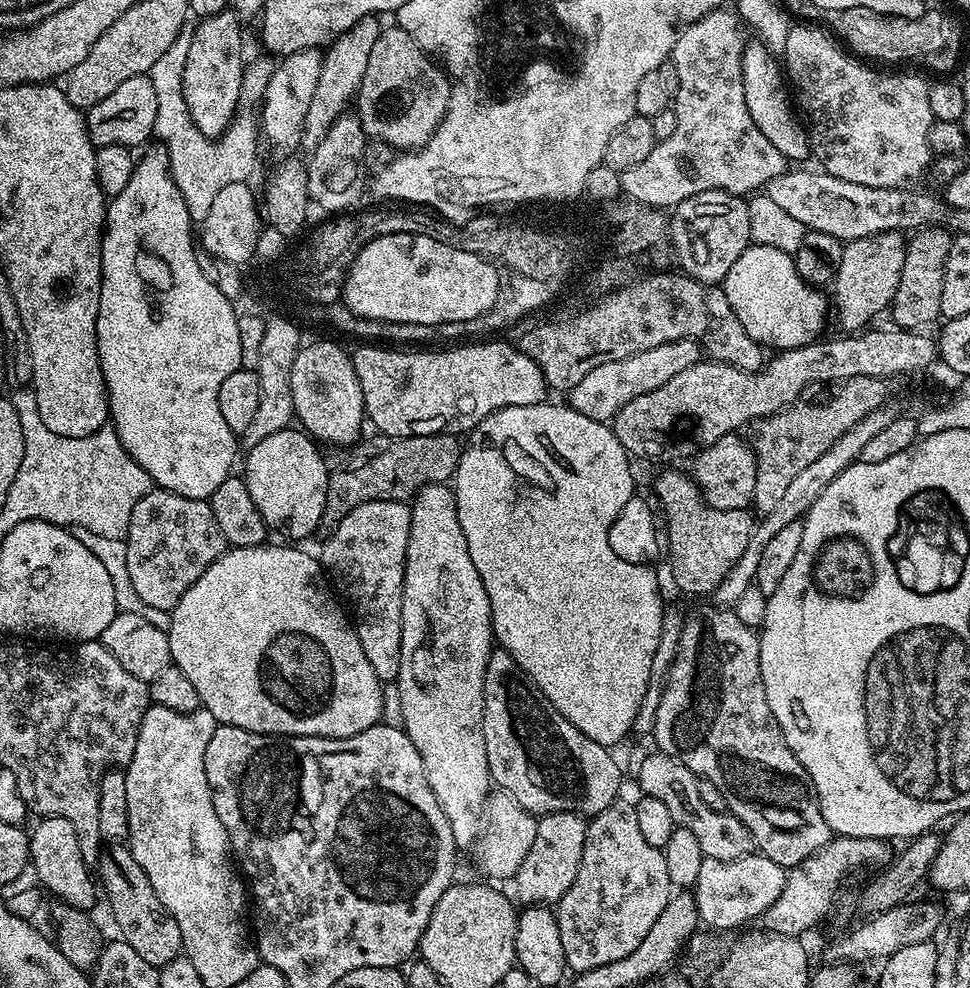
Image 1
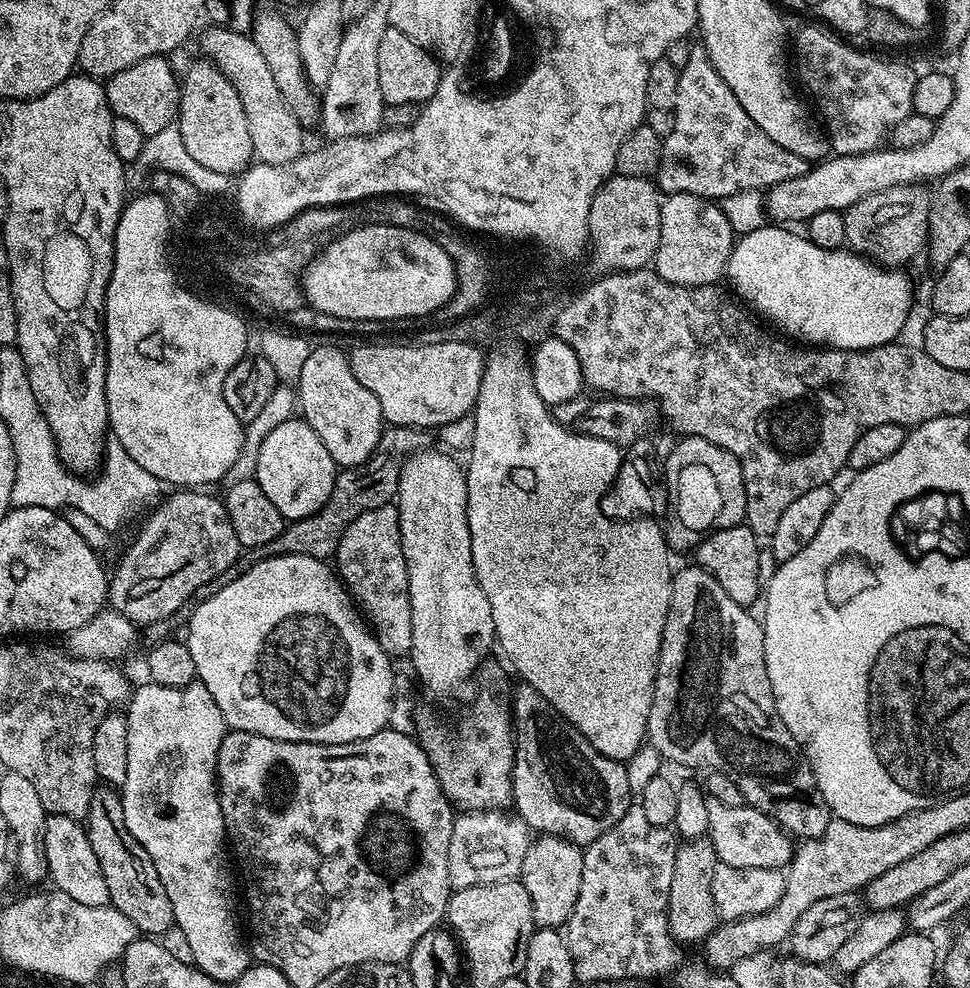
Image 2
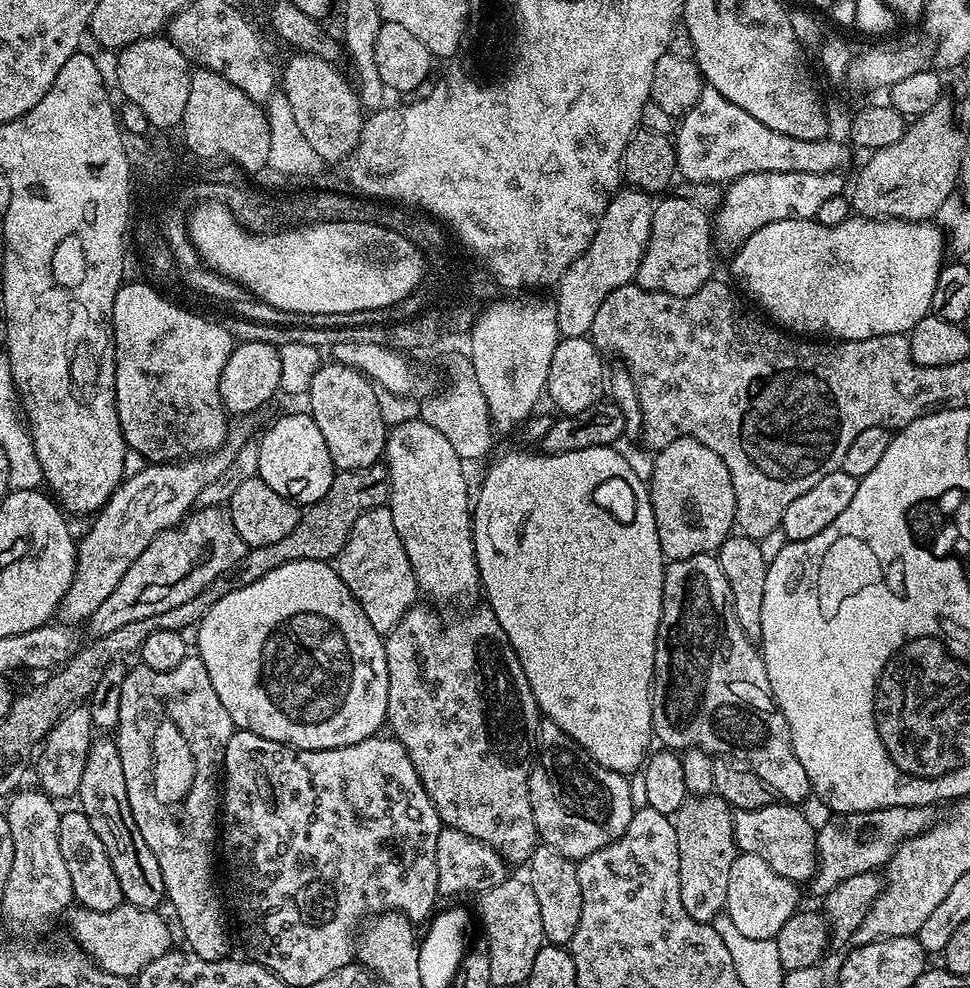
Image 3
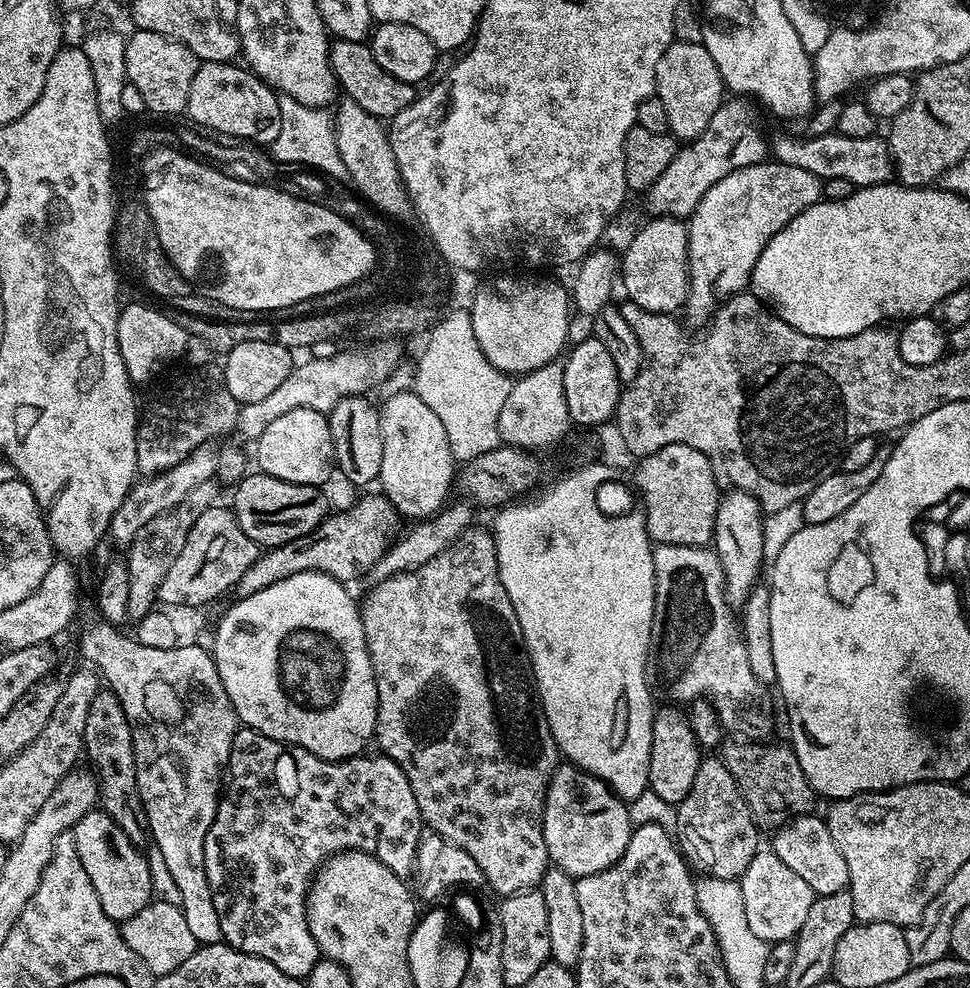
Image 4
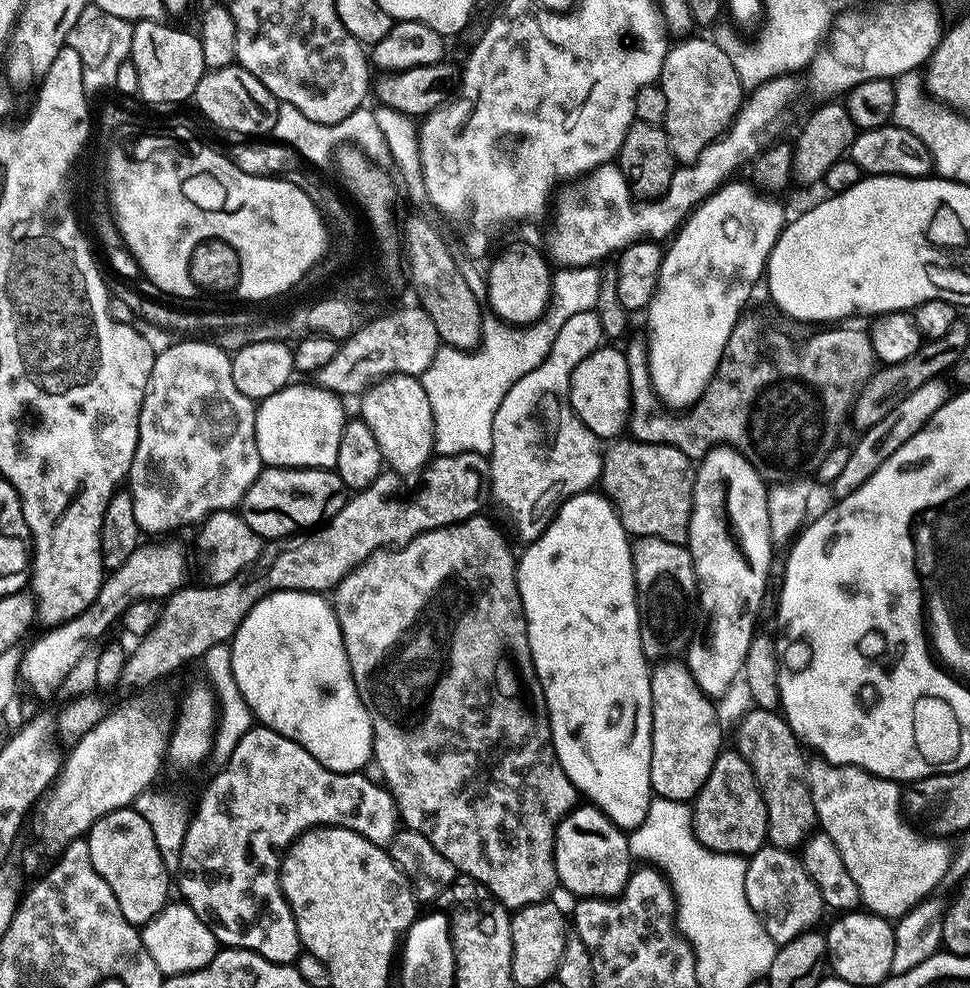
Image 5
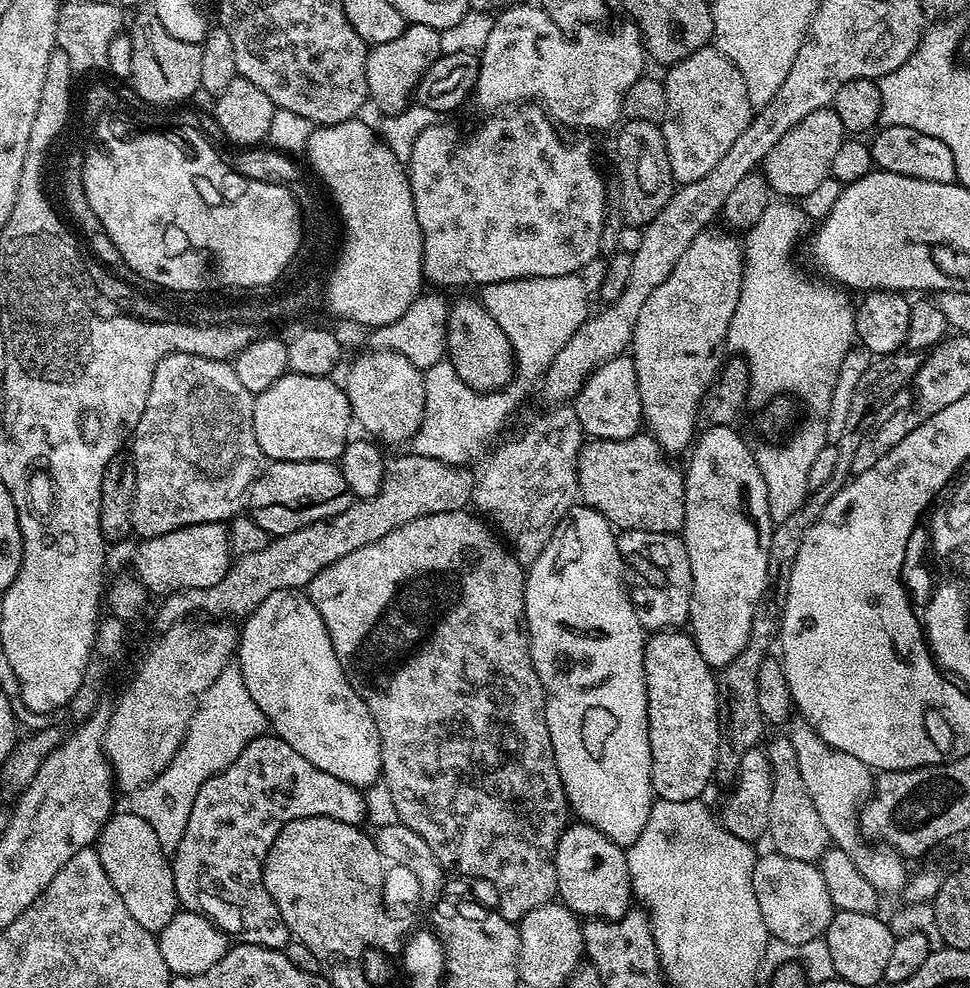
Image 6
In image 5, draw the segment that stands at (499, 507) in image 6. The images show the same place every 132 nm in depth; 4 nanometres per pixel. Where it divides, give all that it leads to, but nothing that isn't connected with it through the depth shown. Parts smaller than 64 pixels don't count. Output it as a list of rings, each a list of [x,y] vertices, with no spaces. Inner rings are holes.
[[[585,314],[570,318],[570,322],[566,322],[562,330],[558,330],[558,338],[554,338],[554,346],[542,362],[542,366],[534,366],[530,374],[522,374],[522,378],[518,378],[518,382],[514,382],[510,390],[506,390],[506,398],[502,398],[498,414],[494,414],[490,453],[492,466],[490,496],[508,511],[517,534],[524,539],[524,542],[537,540],[548,529],[550,522],[556,516],[556,509],[561,504],[565,504],[580,492],[589,491],[600,479],[600,472],[604,469],[605,454],[602,441],[584,425],[582,418],[574,414],[568,395],[574,366],[578,366],[582,358],[594,354],[594,350],[601,348],[605,340],[602,324],[596,315]]]

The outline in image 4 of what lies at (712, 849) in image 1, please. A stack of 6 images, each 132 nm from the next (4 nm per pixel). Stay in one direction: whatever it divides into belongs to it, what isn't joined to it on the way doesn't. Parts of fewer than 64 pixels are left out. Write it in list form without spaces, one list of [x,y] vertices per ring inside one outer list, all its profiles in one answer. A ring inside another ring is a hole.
[[[805,814],[796,816],[794,819],[783,824],[781,828],[775,829],[771,833],[772,844],[770,850],[810,886],[810,890],[816,896],[826,894],[836,894],[845,891],[850,878],[850,870],[846,866],[846,858],[842,858],[842,853],[838,851],[838,846],[834,846],[834,838],[830,838],[827,819],[816,817],[816,814]]]

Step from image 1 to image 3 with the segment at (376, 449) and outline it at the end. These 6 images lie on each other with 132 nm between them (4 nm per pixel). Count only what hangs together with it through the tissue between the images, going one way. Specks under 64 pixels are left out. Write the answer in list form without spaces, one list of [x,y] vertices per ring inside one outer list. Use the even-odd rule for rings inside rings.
[[[377,462],[369,468],[359,468],[349,472],[337,471],[328,481],[326,494],[322,494],[322,498],[311,501],[301,511],[298,526],[294,526],[294,530],[290,530],[286,538],[281,538],[279,542],[270,542],[266,546],[248,548],[244,557],[236,563],[236,567],[231,572],[223,572],[218,578],[214,578],[214,582],[210,582],[210,586],[206,586],[206,590],[190,598],[188,630],[195,629],[205,614],[218,602],[222,602],[222,598],[226,598],[226,594],[234,590],[242,590],[246,586],[254,586],[254,582],[266,578],[266,574],[290,562],[299,560],[335,561],[354,530],[354,522],[358,522],[358,518],[362,518],[362,514],[370,510],[385,507],[389,495],[388,469],[383,463]]]

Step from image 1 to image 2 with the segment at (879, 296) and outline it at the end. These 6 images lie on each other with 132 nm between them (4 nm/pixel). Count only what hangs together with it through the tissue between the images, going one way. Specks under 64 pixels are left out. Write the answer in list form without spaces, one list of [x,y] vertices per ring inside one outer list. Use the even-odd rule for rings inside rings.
[[[907,184],[906,186],[894,186],[890,190],[882,190],[878,194],[870,194],[862,198],[856,204],[851,204],[843,213],[845,222],[845,240],[851,251],[857,254],[867,253],[868,244],[872,247],[871,255],[881,265],[896,270],[907,260],[912,260],[916,255],[921,255],[922,249],[928,242],[928,215],[932,205],[932,192],[924,184]]]

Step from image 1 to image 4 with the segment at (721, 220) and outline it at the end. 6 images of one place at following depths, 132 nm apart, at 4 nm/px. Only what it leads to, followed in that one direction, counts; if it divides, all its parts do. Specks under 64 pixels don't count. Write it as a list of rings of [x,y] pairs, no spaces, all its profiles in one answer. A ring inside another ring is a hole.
[[[674,216],[649,219],[638,230],[630,248],[622,253],[618,264],[618,280],[624,283],[629,301],[642,310],[676,314],[688,303],[688,226]]]

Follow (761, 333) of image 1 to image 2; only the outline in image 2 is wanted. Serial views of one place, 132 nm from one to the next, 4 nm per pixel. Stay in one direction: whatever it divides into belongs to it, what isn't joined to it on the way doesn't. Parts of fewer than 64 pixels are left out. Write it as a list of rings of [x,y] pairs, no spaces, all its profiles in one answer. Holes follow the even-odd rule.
[[[765,226],[741,235],[733,243],[728,259],[726,280],[736,287],[735,295],[749,309],[757,308],[766,319],[773,320],[781,328],[781,333],[789,332],[784,334],[797,336],[792,338],[808,346],[862,352],[866,348],[891,344],[899,337],[896,335],[903,330],[904,323],[912,312],[912,284],[903,276],[903,271],[889,270],[851,250],[824,249],[815,245],[807,235],[795,236],[794,233],[787,232],[784,229],[787,227],[772,227],[776,228]]]

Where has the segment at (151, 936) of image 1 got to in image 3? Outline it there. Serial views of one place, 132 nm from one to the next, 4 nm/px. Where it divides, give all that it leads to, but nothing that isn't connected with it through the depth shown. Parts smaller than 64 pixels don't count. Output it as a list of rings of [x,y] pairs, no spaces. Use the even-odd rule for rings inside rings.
[[[97,735],[88,748],[78,793],[78,808],[86,814],[90,826],[94,826],[94,834],[102,838],[102,846],[106,846],[106,852],[110,854],[110,862],[114,866],[114,872],[118,874],[125,901],[133,904],[135,908],[156,910],[166,900],[162,870],[158,870],[158,858],[154,858],[154,850],[146,846],[146,838],[142,838],[142,830],[134,820],[130,808],[130,794],[126,790],[126,774],[122,768],[120,745],[113,737],[111,740],[108,736],[111,735]]]

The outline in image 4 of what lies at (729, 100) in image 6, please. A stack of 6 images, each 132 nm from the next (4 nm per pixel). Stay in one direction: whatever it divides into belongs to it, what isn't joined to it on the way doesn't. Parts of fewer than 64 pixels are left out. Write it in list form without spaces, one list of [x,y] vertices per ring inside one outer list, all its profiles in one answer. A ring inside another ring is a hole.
[[[676,40],[669,44],[656,64],[656,91],[654,93],[666,106],[666,122],[668,132],[677,141],[697,140],[710,126],[710,118],[718,114],[721,104],[726,100],[726,89],[722,74],[718,74],[718,66],[714,66],[714,58],[705,50],[703,44]]]

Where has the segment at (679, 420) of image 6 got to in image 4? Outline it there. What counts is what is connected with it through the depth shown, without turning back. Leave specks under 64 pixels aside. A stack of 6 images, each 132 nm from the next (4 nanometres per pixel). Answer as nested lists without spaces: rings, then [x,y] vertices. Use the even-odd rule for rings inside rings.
[[[761,162],[726,174],[722,182],[710,186],[692,211],[688,226],[688,303],[686,313],[694,323],[703,325],[712,313],[729,296],[735,296],[749,287],[752,268],[758,262],[762,250],[790,221],[810,206],[821,203],[820,177],[802,170],[799,166],[786,166],[779,162]]]

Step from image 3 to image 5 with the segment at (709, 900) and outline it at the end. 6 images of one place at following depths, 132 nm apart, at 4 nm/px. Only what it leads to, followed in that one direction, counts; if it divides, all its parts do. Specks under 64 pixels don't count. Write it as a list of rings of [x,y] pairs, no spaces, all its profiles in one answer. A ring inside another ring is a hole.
[[[721,751],[704,791],[696,795],[691,809],[696,836],[711,852],[728,852],[732,856],[747,858],[765,847],[768,819],[764,799],[751,766],[736,751]],[[708,800],[712,803],[712,812],[708,812]]]

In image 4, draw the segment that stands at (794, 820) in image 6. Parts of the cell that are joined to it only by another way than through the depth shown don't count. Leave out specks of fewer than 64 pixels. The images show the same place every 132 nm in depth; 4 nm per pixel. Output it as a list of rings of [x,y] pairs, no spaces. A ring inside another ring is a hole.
[[[728,738],[718,749],[719,759],[734,778],[750,814],[761,830],[775,830],[783,824],[813,811],[814,793],[795,752],[787,743],[757,742],[743,738]]]

